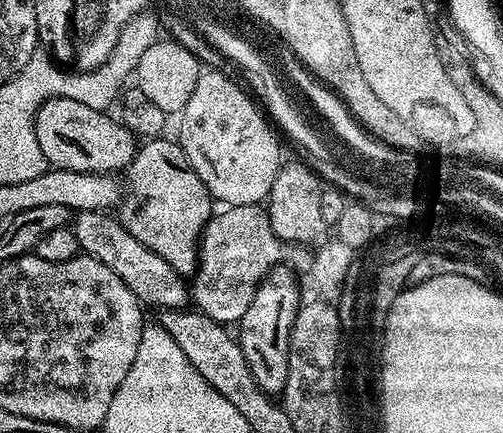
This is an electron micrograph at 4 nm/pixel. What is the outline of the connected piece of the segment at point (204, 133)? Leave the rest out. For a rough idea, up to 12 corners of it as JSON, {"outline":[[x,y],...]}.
{"outline":[[199,72],[178,146],[211,198],[262,205],[278,137],[255,98]]}

